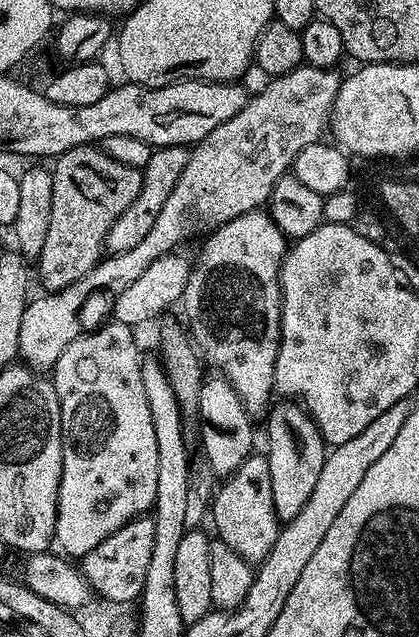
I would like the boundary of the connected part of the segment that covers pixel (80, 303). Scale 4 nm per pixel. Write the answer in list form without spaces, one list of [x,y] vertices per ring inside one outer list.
[[[301,64],[293,71],[283,73],[280,77],[272,77],[267,86],[259,94],[252,96],[229,119],[229,123],[221,123],[205,139],[201,139],[190,150],[189,163],[185,171],[181,171],[181,179],[177,179],[177,187],[173,187],[169,199],[165,199],[165,207],[161,207],[161,215],[157,215],[157,223],[153,223],[149,235],[137,243],[129,252],[122,255],[107,255],[100,260],[98,265],[89,271],[77,283],[65,287],[56,293],[44,292],[43,297],[32,296],[25,307],[25,315],[21,317],[21,343],[19,344],[19,357],[25,362],[28,369],[36,371],[54,370],[57,359],[84,332],[83,312],[91,309],[98,303],[98,293],[108,293],[112,298],[121,295],[133,279],[141,279],[149,263],[161,259],[165,254],[178,250],[179,244],[187,240],[193,233],[200,229],[212,231],[230,220],[237,219],[247,212],[253,212],[266,206],[271,200],[271,192],[277,179],[288,176],[289,170],[294,166],[297,155],[305,151],[305,147],[316,144],[322,133],[328,132],[331,124],[331,108],[337,99],[339,91],[340,74],[335,69],[322,69],[309,64]]]

